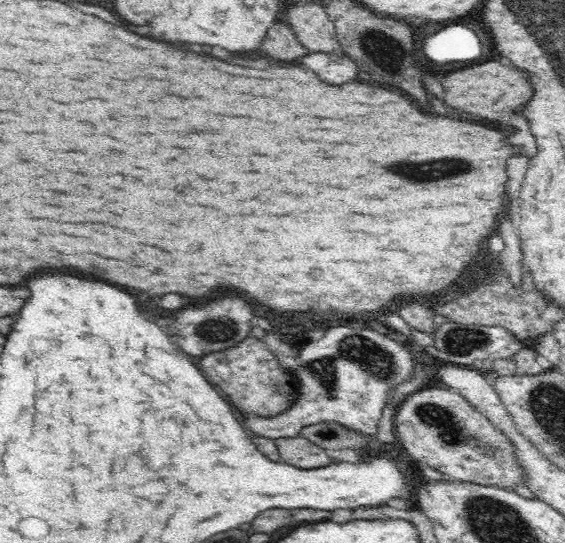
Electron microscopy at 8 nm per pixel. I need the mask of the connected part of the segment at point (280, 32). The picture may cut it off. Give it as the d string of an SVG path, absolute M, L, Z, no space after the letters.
M281 23L271 24L263 48L269 56L283 62L295 62L303 58L303 54L309 54L309 49L299 41L293 29Z

